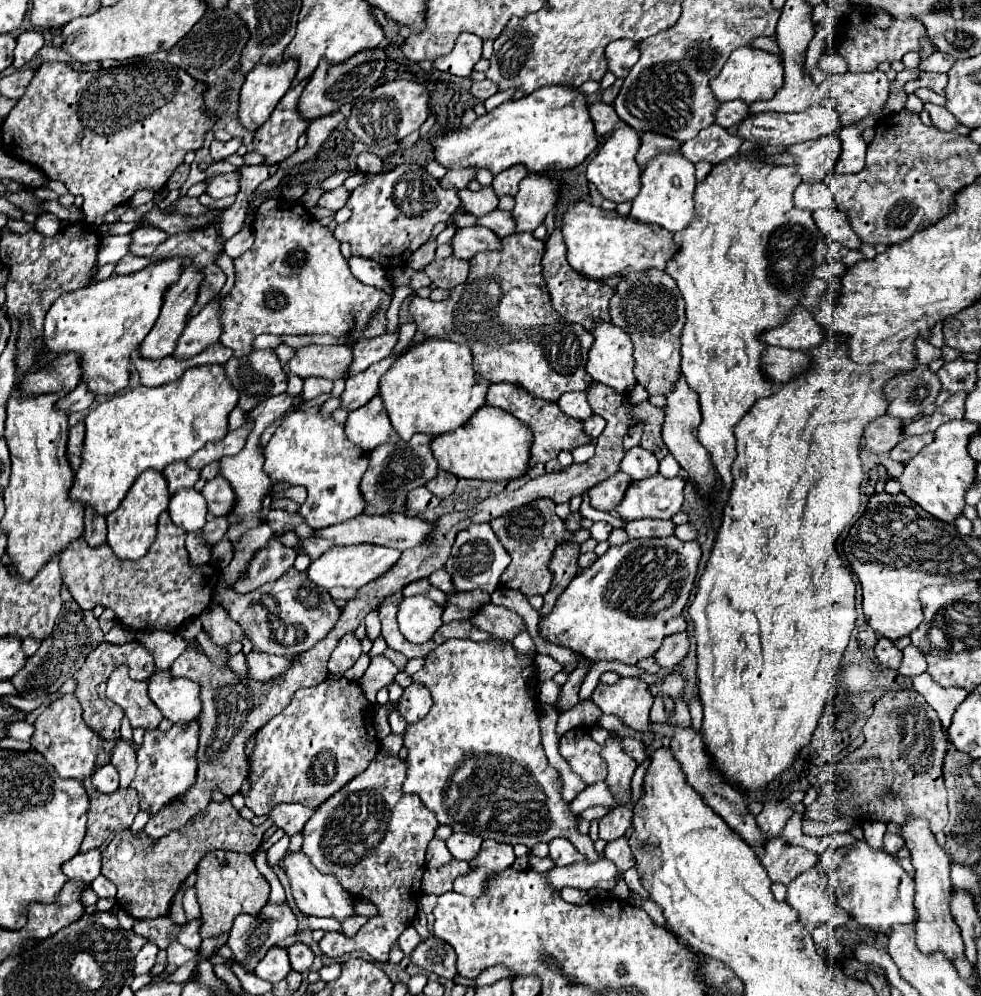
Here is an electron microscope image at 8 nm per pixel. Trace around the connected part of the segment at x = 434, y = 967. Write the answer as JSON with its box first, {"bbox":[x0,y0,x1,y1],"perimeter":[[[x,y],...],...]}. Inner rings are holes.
{"bbox":[412,939,458,979],"perimeter":[[[428,939],[420,943],[412,953],[412,963],[444,979],[454,979],[454,975],[458,973],[454,949],[440,939]]]}

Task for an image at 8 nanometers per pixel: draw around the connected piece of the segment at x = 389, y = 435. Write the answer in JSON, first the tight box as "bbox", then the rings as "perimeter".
{"bbox":[346,395,400,451],"perimeter":[[[380,395],[372,397],[366,405],[350,411],[346,421],[346,435],[366,451],[384,443],[396,443],[400,437],[392,427]]]}

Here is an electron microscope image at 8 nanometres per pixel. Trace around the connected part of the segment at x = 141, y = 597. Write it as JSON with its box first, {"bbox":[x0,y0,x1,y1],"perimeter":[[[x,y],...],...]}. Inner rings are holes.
{"bbox":[58,511,220,631],"perimeter":[[[166,511],[158,519],[156,541],[138,561],[118,559],[106,543],[90,547],[84,537],[72,541],[58,559],[62,581],[82,609],[94,609],[96,605],[112,609],[124,625],[134,627],[136,631],[178,629],[182,621],[198,617],[208,607],[220,580],[220,572],[212,563],[194,565],[190,561],[186,551],[186,531],[176,527]]]}

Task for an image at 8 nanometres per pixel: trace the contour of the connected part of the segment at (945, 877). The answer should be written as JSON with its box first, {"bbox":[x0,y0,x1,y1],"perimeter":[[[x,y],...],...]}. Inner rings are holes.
{"bbox":[900,817,964,961],"perimeter":[[[914,817],[908,823],[900,825],[900,835],[904,837],[904,843],[906,843],[910,857],[912,857],[912,865],[916,869],[914,905],[918,911],[918,917],[916,917],[916,933],[918,933],[916,943],[918,943],[918,947],[924,953],[942,951],[950,961],[964,957],[960,927],[956,925],[952,911],[950,911],[952,883],[950,883],[950,859],[948,859],[946,851],[936,843],[934,833],[930,831],[930,825],[924,817]]]}

